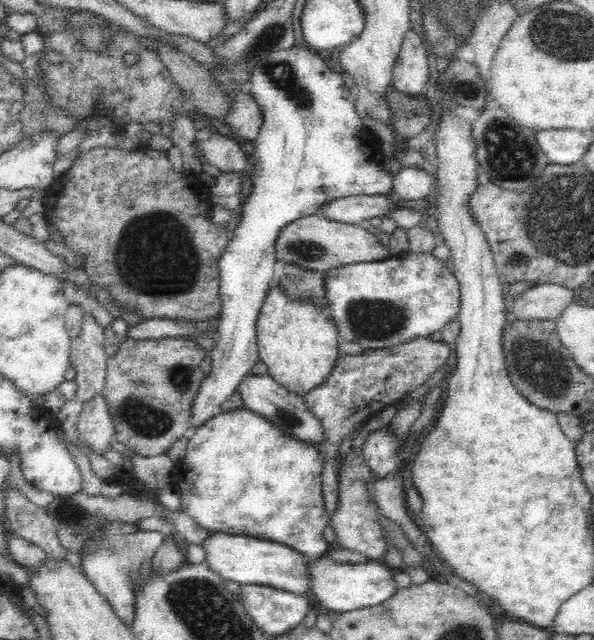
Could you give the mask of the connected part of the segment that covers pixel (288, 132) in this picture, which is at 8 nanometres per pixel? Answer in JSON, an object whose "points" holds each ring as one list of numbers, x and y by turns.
{"points":[[295,46,283,50,271,51,259,58,255,68,251,68,246,91,251,93,263,113,263,124,255,139,255,151,252,152,256,162,253,190,247,201,241,206,241,219,231,234,230,243,220,256,218,265,220,273,220,300,222,310,218,316,219,340,213,350,212,369,201,380,195,398,191,400,189,433,198,429,215,416,222,414,223,402,237,391,237,384,245,374,260,360,258,354,256,323,259,310,273,280,275,266,275,240,281,228,302,216,315,215,315,210,341,196,384,195,392,188,394,176,389,171,381,171,383,161,377,156,379,143,373,142,373,131,364,126,364,121,355,111,358,96,356,89,345,86,342,74,337,73,325,63,325,54,316,53,305,46]]}

